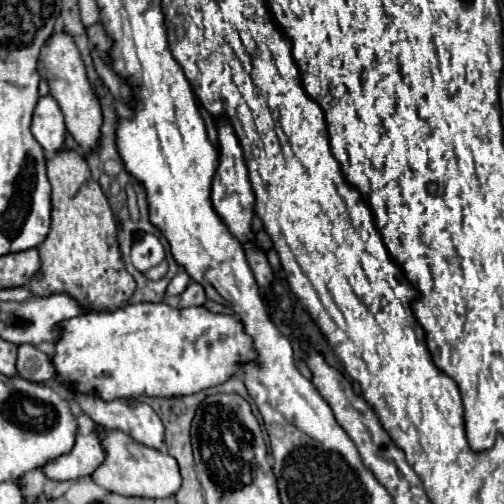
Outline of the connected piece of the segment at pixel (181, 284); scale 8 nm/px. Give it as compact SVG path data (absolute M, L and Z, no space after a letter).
M180 271L180 273L174 277L174 281L170 281L170 285L168 285L168 291L166 291L166 299L168 299L170 295L180 295L180 293L186 289L188 281L190 281L188 273L186 273L186 271Z

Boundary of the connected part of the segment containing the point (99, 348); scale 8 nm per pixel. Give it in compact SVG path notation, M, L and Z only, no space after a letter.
M138 303L138 305L126 305L122 309L116 311L104 311L104 313L88 313L88 315L80 315L74 317L70 321L64 323L64 335L62 339L56 343L56 353L52 355L52 361L56 365L56 373L60 381L68 381L72 383L76 389L80 391L96 391L104 401L112 401L112 399L130 399L130 397L140 397L140 395L148 395L148 397L180 397L180 395L192 395L198 391L204 391L208 387L220 385L224 383L234 371L240 369L242 363L254 359L256 353L252 349L252 339L244 333L242 323L232 317L232 315L212 315L210 311L206 311L204 307L188 307L188 309L172 309L166 303Z

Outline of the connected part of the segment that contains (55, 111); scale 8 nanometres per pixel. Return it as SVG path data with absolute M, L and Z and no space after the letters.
M40 97L32 117L32 135L46 153L56 153L64 147L66 127L62 111L54 97Z

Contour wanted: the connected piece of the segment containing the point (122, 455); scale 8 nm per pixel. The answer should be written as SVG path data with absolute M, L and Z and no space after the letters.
M122 431L98 433L98 437L106 451L106 459L92 475L96 485L126 497L158 499L158 497L172 497L178 493L182 485L182 477L180 477L180 467L176 465L176 459L170 453L162 453L158 449L146 447Z

